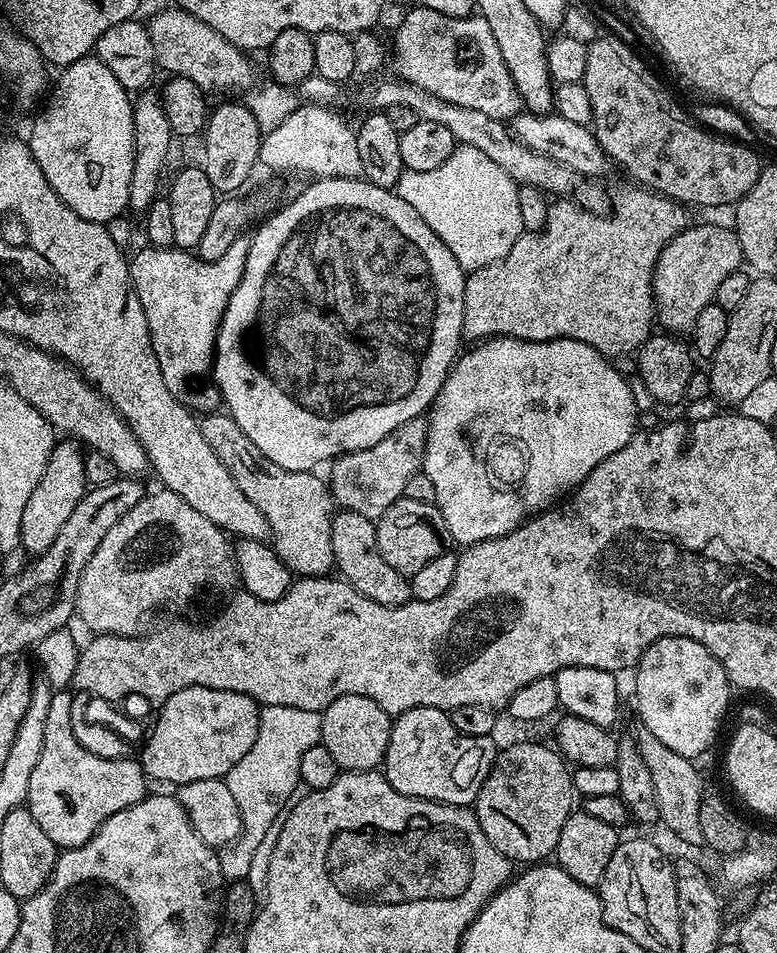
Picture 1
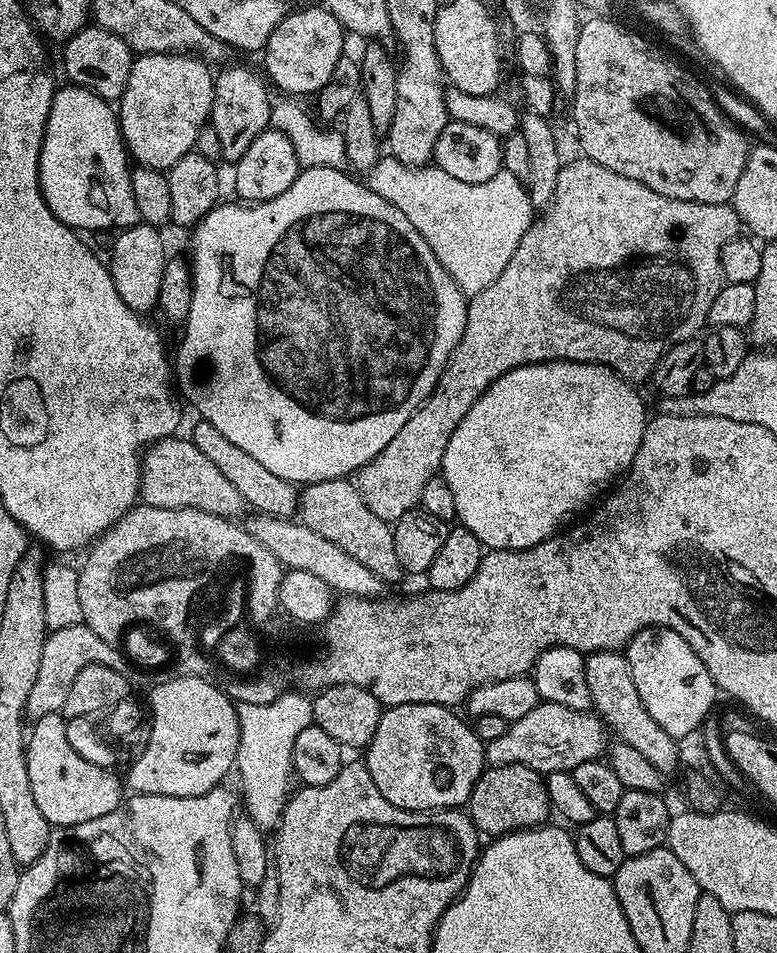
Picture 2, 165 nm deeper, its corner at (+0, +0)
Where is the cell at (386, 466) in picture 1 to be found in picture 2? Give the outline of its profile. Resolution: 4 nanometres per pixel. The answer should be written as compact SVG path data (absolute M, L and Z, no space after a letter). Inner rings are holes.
M579 158L561 163L560 173L558 174L558 186L554 186L554 198L548 203L548 207L543 209L533 219L531 226L522 234L522 242L518 242L518 250L514 250L514 258L506 262L506 270L486 286L477 296L471 297L468 301L468 313L466 314L466 330L458 342L458 346L450 354L448 365L442 370L434 390L420 409L415 412L398 430L398 434L366 466L362 466L360 471L355 473L354 483L356 489L362 494L366 506L378 514L378 518L395 522L401 520L408 512L413 511L420 503L422 486L430 482L432 476L440 472L440 463L446 454L446 442L450 442L450 434L458 430L458 422L466 418L470 406L482 398L482 394L502 374L514 370L518 366L530 366L531 364L545 364L551 360L569 360L570 362L586 362L587 364L605 364L611 372L627 380L633 386L640 386L643 380L647 381L656 370L656 364L660 357L668 351L672 345L683 340L693 339L697 335L696 331L700 327L708 324L710 314L710 302L718 298L718 290L722 290L726 283L724 271L722 270L722 250L726 242L737 239L741 235L742 225L738 214L732 209L731 203L726 204L699 204L698 202L686 202L685 200L675 200L666 198L650 186L642 186L642 182L634 182L634 178L626 178L622 174L614 174L614 170L606 170L606 166L598 166L598 162L587 158Z

